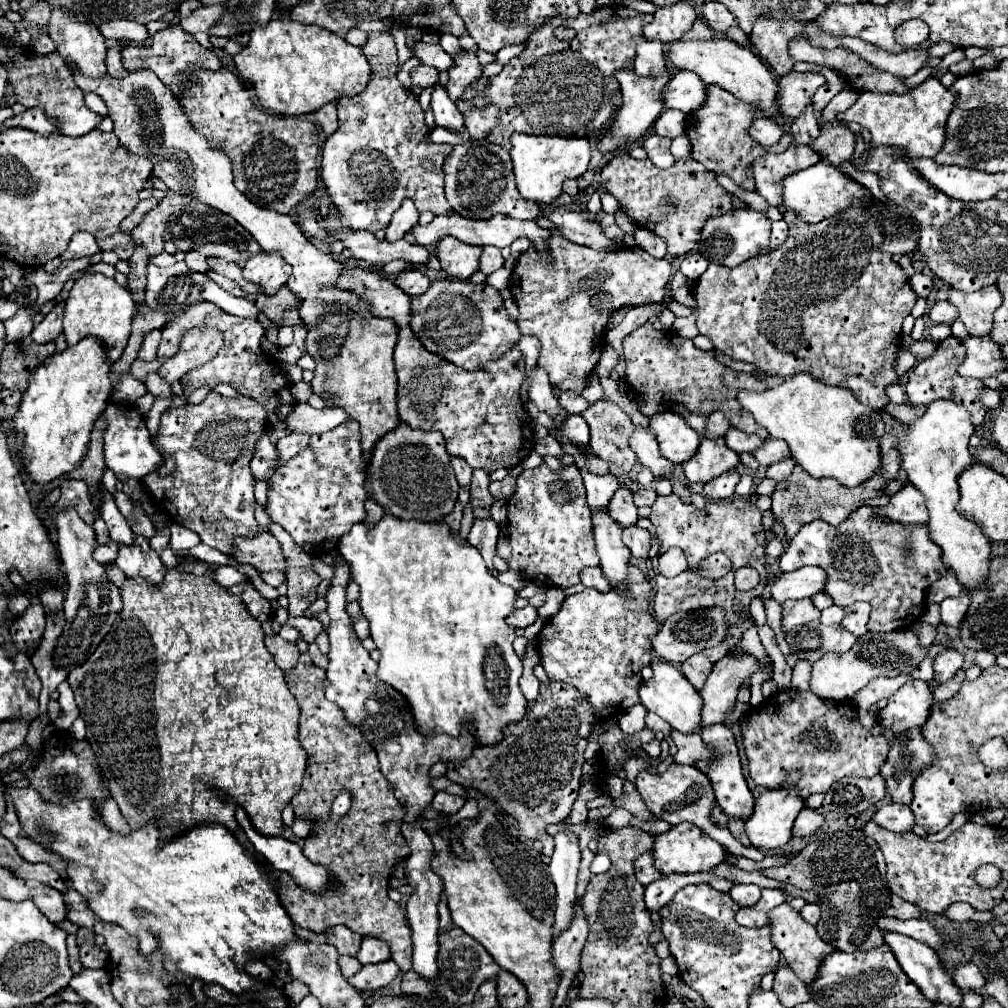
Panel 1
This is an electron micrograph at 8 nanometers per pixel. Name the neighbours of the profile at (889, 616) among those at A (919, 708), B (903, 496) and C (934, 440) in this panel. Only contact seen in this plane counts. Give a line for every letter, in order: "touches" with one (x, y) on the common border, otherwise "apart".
A: apart
B: touches (895, 521)
C: touches (938, 548)

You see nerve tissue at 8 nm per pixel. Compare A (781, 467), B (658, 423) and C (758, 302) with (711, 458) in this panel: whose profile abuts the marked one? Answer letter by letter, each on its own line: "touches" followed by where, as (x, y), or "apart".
A: apart
B: touches (695, 451)
C: apart

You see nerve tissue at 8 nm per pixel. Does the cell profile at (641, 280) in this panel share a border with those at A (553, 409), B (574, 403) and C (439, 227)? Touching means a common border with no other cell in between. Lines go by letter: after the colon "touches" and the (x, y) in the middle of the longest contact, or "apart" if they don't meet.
A: touches (547, 375)
B: touches (572, 390)
C: touches (547, 243)

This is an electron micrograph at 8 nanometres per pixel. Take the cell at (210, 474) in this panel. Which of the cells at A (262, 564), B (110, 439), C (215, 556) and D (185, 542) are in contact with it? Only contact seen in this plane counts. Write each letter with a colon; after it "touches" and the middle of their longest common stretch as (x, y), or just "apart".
A: touches (243, 537)
B: touches (156, 447)
C: touches (216, 549)
D: touches (188, 528)

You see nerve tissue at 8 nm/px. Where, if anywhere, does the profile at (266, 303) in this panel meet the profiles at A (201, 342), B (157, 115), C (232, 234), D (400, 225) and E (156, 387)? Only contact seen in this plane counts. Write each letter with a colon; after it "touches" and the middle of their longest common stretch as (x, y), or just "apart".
A: apart
B: touches (299, 301)
C: apart
D: apart
E: apart

